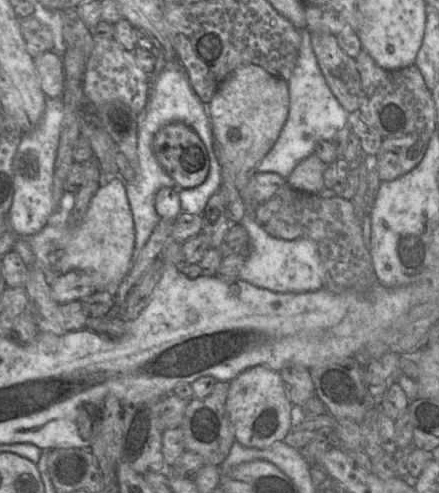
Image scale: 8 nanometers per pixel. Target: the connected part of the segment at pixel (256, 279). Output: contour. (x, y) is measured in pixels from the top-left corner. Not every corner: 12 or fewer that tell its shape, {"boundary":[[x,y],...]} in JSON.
{"boundary":[[246,214],[238,277],[277,293],[324,288],[318,245],[269,235]]}

